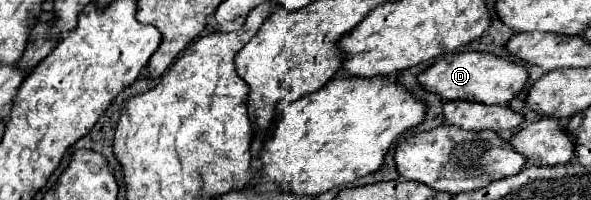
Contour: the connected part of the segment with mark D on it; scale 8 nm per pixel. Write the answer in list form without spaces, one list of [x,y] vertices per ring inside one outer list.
[[[449,53],[439,57],[431,67],[417,75],[419,85],[441,97],[443,101],[467,99],[483,105],[507,105],[527,83],[527,71],[521,65],[505,61],[489,53]]]

